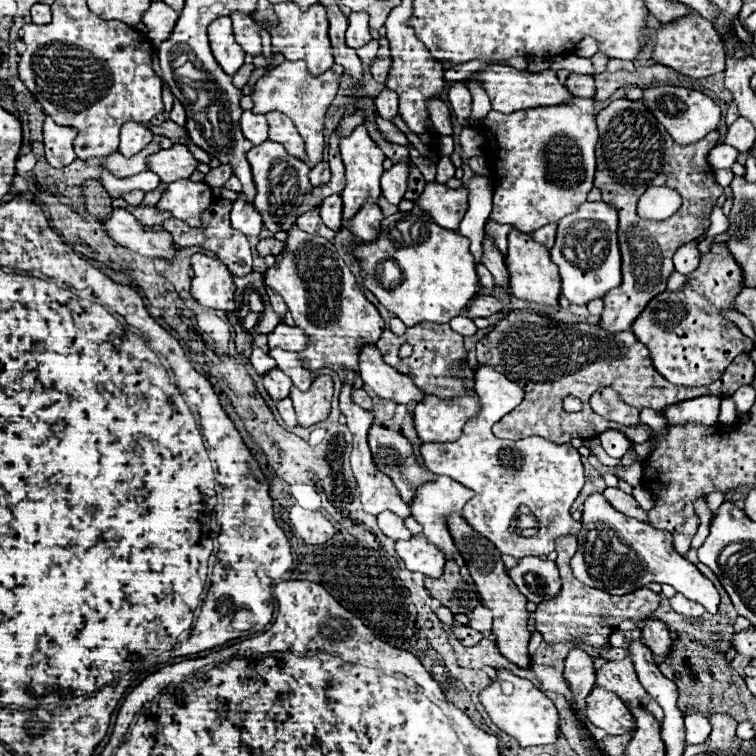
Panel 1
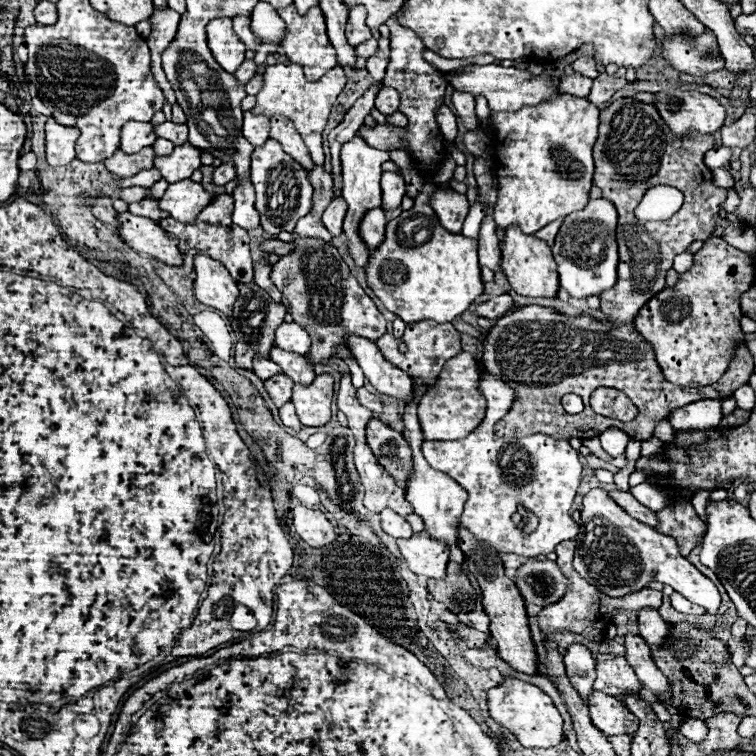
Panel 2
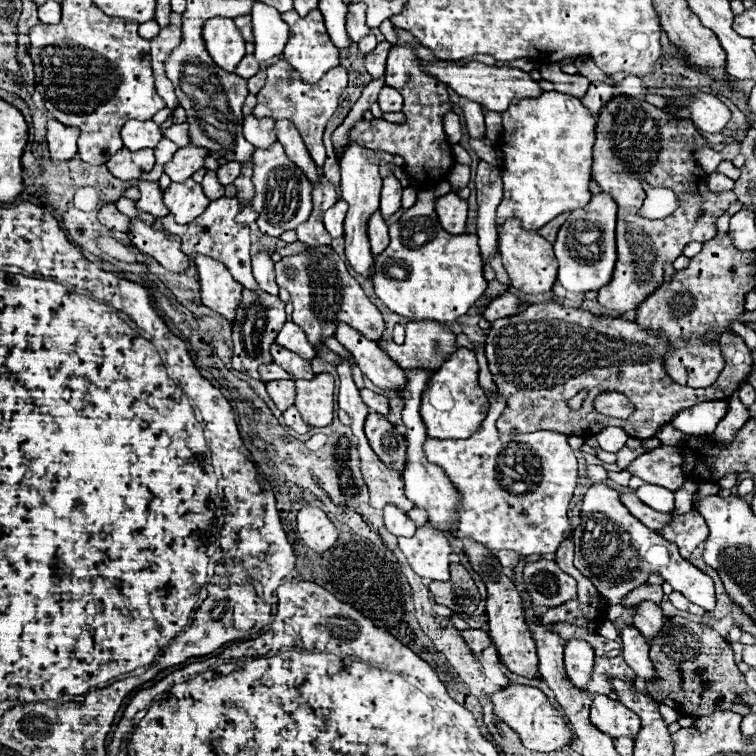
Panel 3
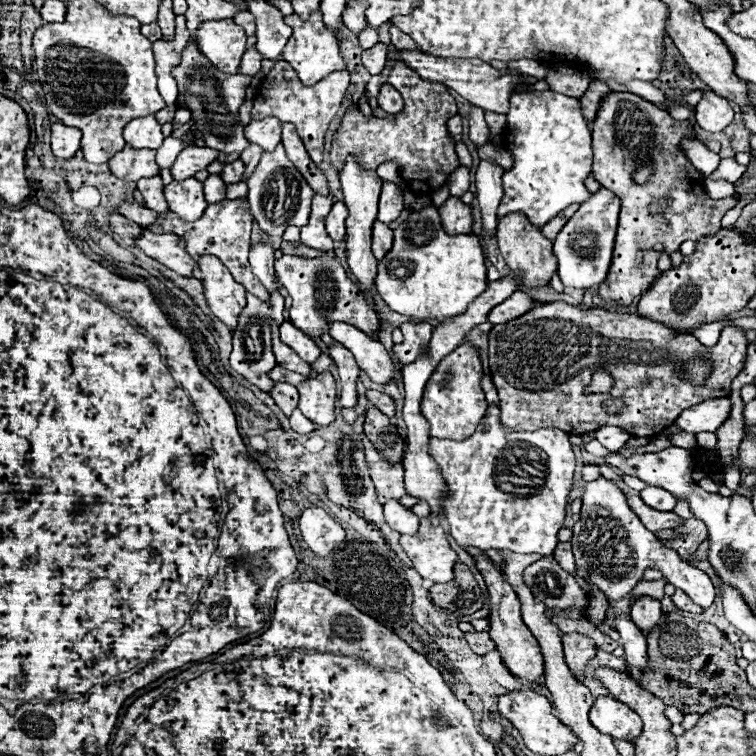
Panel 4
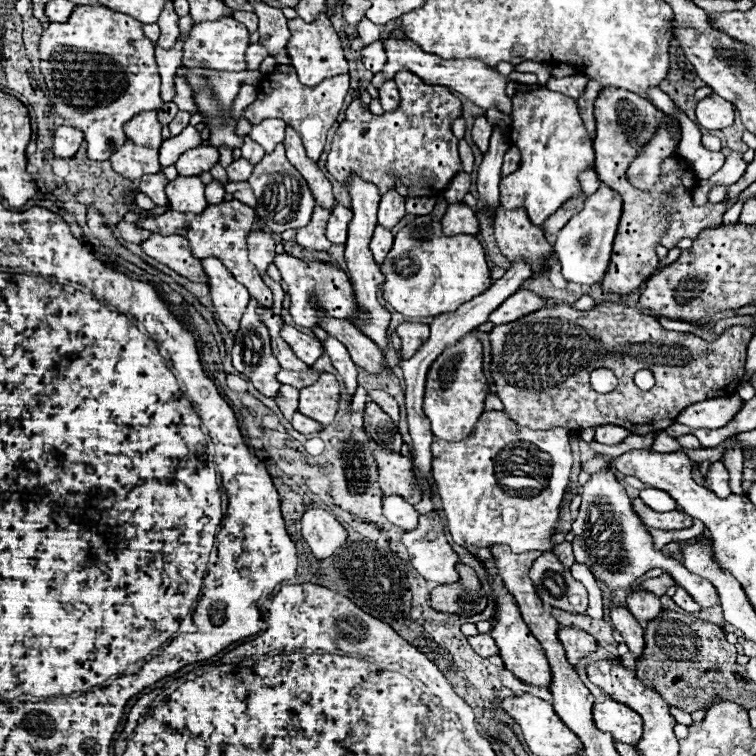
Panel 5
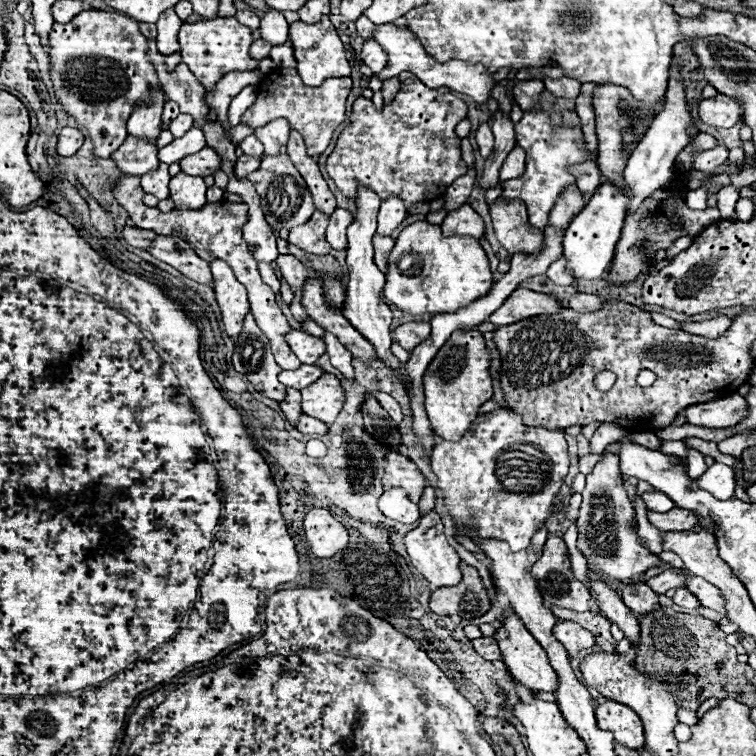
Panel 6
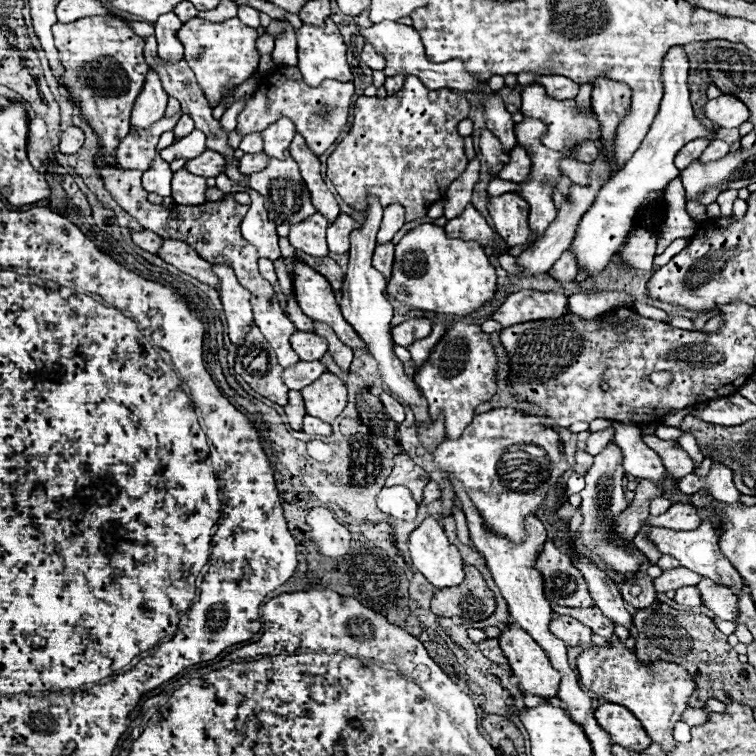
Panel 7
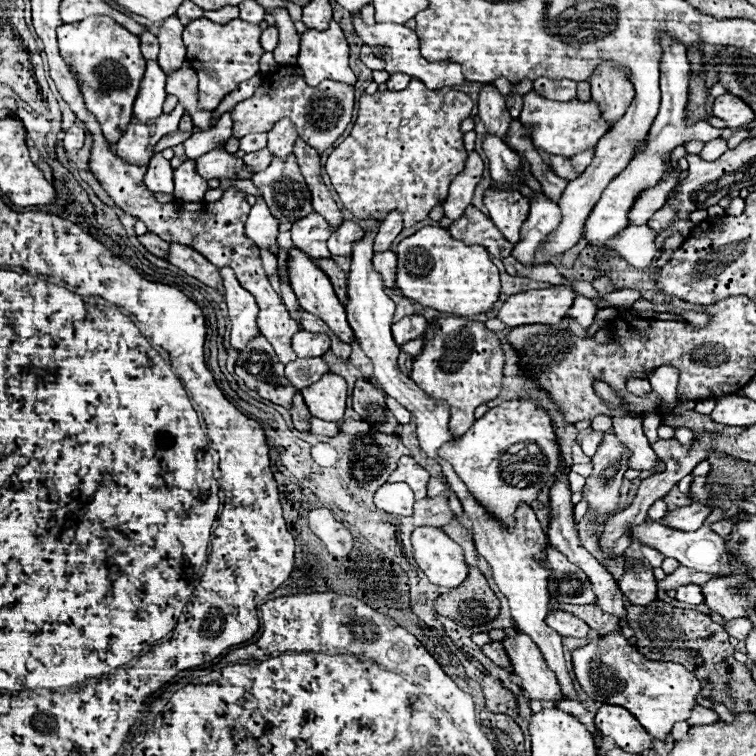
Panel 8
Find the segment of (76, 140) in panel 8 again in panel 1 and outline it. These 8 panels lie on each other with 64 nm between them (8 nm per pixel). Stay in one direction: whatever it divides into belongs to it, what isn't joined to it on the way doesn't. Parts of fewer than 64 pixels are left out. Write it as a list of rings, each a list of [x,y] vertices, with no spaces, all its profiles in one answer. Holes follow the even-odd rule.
[[[50,116],[44,120],[44,148],[46,148],[46,160],[54,168],[68,166],[72,160],[76,160],[72,142],[78,136],[74,128],[58,126]]]

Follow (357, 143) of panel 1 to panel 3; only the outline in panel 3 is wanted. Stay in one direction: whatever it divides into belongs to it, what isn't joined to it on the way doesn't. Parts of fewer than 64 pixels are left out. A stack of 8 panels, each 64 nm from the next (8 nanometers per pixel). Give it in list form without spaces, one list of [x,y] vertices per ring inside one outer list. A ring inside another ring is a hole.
[[[350,146],[342,160],[340,160],[340,174],[342,174],[342,200],[348,202],[348,214],[344,220],[344,240],[346,240],[346,260],[350,262],[350,266],[364,278],[372,278],[374,274],[374,256],[370,252],[370,242],[368,242],[368,220],[374,214],[374,210],[378,210],[380,204],[380,186],[382,186],[382,178],[378,172],[378,164],[380,160],[392,160],[390,154],[374,154],[362,146]]]

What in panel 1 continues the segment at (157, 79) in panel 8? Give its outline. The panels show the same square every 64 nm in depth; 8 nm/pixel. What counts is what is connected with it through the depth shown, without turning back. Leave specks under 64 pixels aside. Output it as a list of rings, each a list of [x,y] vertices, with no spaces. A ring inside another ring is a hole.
[[[138,122],[124,124],[122,130],[120,130],[120,148],[118,148],[118,152],[130,158],[130,156],[138,154],[146,144],[150,144],[152,136],[154,134],[144,124],[138,124]]]

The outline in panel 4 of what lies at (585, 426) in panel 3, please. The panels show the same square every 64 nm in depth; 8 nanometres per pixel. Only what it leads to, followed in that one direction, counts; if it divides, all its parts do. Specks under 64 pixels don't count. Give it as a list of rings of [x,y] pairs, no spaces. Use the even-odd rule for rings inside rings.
[[[566,302],[538,304],[518,320],[510,320],[506,324],[498,324],[488,334],[488,354],[490,354],[490,370],[492,380],[498,388],[502,424],[514,430],[540,430],[540,428],[560,428],[568,434],[586,434],[594,432],[600,426],[620,426],[632,436],[656,436],[666,426],[670,426],[682,410],[700,404],[708,398],[726,398],[730,396],[732,380],[742,372],[746,362],[746,334],[738,326],[726,326],[720,334],[716,346],[702,346],[692,334],[678,334],[656,320],[648,320],[638,314],[618,314],[608,312],[604,308],[582,310],[578,306]],[[704,358],[714,360],[714,368],[706,378],[706,384],[696,386],[678,376],[678,368],[684,360]],[[592,370],[608,370],[614,378],[614,388],[608,394],[584,394],[590,384]],[[642,378],[650,378],[648,386],[640,386]],[[620,398],[624,400],[624,412],[606,412],[602,408],[604,400]]]

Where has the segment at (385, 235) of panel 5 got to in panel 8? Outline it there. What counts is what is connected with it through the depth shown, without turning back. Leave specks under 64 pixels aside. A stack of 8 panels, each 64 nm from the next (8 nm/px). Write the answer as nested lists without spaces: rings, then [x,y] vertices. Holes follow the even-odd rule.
[[[382,252],[374,254],[374,270],[382,276],[386,288],[394,288],[396,282],[396,254],[394,252]]]

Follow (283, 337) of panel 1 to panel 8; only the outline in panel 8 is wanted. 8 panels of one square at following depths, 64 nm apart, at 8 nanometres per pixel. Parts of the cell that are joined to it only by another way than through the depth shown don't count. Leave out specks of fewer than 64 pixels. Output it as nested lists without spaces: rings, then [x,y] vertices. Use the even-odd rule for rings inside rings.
[[[300,330],[292,338],[292,348],[300,358],[318,358],[330,350],[330,338],[326,334],[314,334]]]

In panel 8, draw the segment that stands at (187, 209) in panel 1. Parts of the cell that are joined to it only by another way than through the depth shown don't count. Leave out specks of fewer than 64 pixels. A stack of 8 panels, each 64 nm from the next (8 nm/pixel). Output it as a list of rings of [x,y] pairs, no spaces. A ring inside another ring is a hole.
[[[186,160],[174,170],[174,200],[180,204],[186,202],[202,202],[208,184],[202,176],[198,176],[194,168],[194,160]]]

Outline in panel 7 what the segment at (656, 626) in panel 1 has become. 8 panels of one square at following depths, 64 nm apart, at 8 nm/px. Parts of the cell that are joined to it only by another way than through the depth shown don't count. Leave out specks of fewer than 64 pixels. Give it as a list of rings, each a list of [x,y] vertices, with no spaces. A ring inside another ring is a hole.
[[[630,576],[626,582],[620,584],[620,592],[624,600],[634,608],[648,608],[652,602],[656,602],[656,590],[652,584],[652,578],[646,576]]]

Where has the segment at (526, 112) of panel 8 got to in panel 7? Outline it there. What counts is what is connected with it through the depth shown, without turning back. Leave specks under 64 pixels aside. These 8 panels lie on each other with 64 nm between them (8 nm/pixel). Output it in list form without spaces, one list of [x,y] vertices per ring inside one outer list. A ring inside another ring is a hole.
[[[530,84],[522,90],[522,114],[528,118],[538,118],[546,124],[546,134],[542,136],[542,144],[556,152],[564,152],[566,148],[576,148],[586,140],[600,138],[600,130],[598,130],[600,124],[592,110],[582,112],[574,100],[566,100],[566,102],[550,100],[550,96],[546,96],[546,92],[542,92],[542,86],[538,84]]]

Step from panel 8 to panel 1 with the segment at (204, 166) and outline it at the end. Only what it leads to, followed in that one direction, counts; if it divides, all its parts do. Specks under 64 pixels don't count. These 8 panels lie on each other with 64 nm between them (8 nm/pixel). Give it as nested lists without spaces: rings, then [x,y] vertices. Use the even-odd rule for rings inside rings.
[[[174,144],[172,148],[160,150],[154,156],[150,156],[148,166],[152,172],[156,172],[160,176],[162,182],[170,184],[174,180],[190,178],[190,174],[198,166],[198,160],[192,156],[192,152],[186,146]]]

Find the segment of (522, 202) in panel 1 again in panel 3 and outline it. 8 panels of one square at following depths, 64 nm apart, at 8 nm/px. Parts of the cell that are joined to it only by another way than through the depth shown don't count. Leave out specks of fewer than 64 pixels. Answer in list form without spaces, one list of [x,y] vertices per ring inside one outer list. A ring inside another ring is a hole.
[[[546,92],[538,98],[518,100],[510,104],[502,120],[504,130],[498,138],[498,148],[504,152],[504,198],[496,212],[498,224],[508,218],[520,218],[526,230],[538,230],[558,214],[590,202],[588,182],[592,174],[596,118],[578,98]]]

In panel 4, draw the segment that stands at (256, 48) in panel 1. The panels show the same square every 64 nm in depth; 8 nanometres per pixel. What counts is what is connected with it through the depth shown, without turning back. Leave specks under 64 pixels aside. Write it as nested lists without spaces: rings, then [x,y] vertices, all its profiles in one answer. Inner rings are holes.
[[[244,10],[244,12],[238,12],[238,14],[234,16],[234,22],[236,22],[236,24],[240,24],[240,26],[246,30],[246,34],[248,34],[248,36],[252,36],[252,34],[256,32],[254,16],[252,16],[248,10]]]

